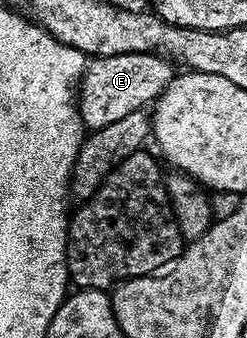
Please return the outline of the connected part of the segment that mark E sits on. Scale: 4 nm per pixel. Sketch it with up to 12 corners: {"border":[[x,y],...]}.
{"border":[[160,54],[91,57],[76,87],[87,131],[157,102],[175,73]]}

